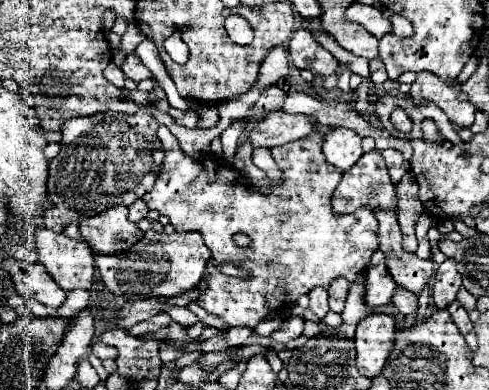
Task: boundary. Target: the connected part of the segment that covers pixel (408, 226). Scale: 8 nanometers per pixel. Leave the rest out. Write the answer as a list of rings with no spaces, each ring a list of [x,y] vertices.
[[[407,172],[395,189],[397,189],[397,215],[403,231],[403,249],[409,253],[415,253],[417,249],[415,221],[425,209],[423,205],[419,205],[419,199],[417,199],[419,187],[413,173]]]

